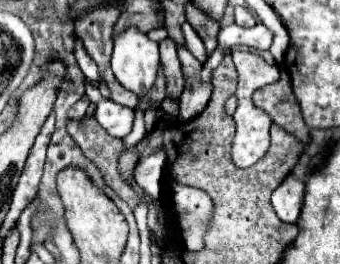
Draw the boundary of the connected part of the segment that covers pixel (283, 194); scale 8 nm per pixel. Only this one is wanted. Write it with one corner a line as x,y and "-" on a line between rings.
288,174
280,182
280,186
274,188
272,206
280,220
292,222
292,224
298,220
298,212
302,208
302,188
304,188
304,182
300,178
294,178
292,174

